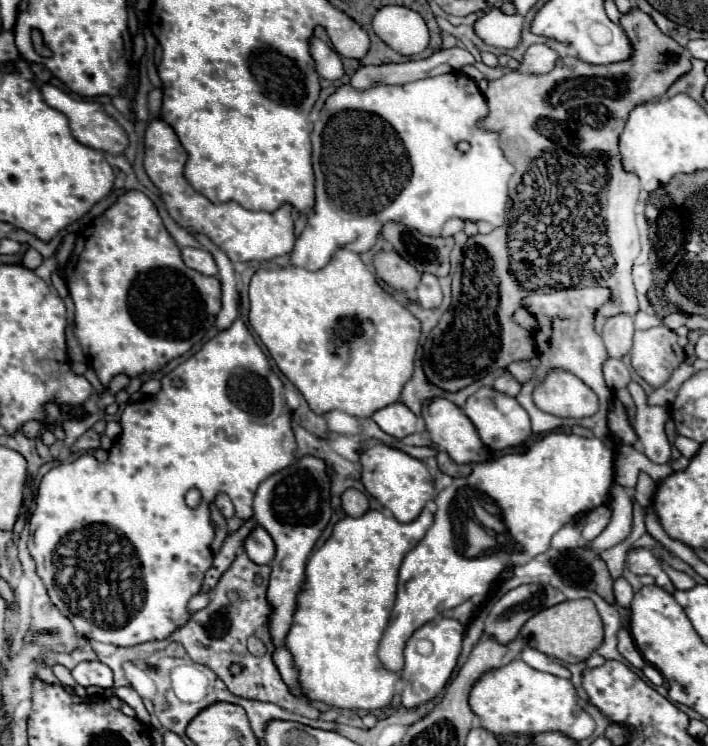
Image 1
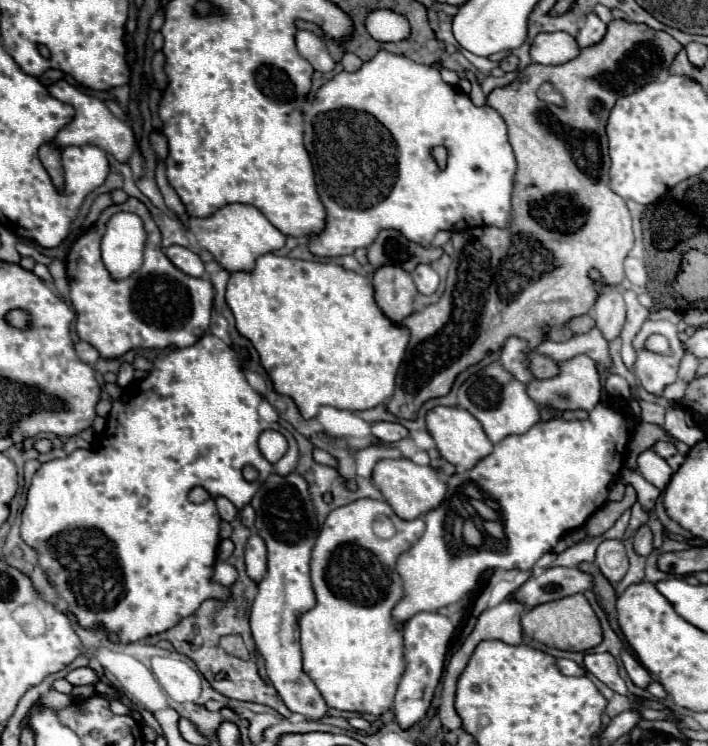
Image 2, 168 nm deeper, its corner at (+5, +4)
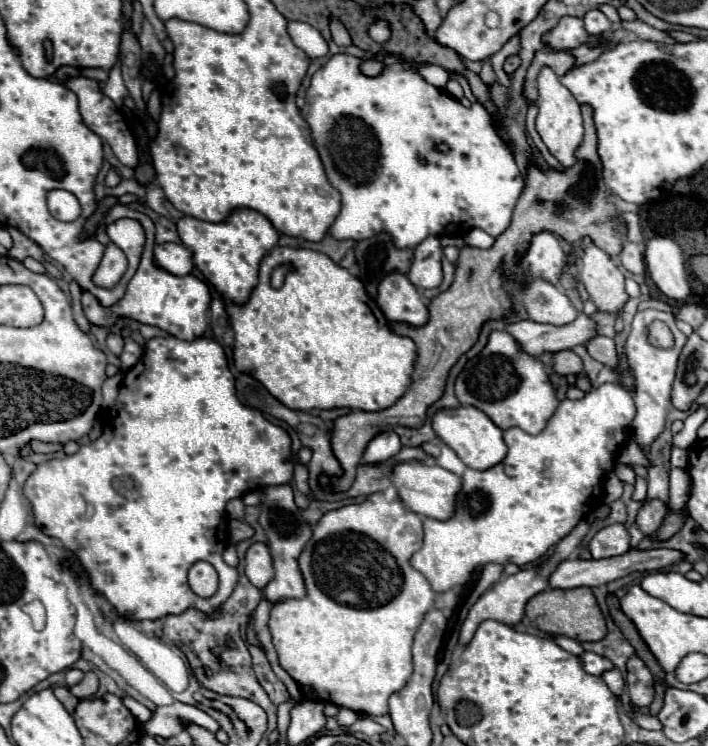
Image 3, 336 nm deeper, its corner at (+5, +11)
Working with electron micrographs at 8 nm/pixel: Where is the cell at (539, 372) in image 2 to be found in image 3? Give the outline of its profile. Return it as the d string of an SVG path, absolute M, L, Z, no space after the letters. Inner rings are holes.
M558 351L554 355L554 371L558 375L572 375L582 371L582 361L574 351Z

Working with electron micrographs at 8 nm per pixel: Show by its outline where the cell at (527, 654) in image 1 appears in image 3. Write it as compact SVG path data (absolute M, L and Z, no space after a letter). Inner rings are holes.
M582 653L580 661L582 661L584 671L590 675L602 675L604 671L612 669L612 663L606 657L600 657L596 653Z

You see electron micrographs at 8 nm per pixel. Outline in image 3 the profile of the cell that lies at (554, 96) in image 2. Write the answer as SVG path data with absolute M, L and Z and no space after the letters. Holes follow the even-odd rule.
M544 67L538 75L538 117L536 117L536 129L542 137L542 141L546 143L546 147L550 149L550 153L564 165L570 167L576 159L574 159L574 151L576 147L582 143L582 115L580 115L580 103L574 99L574 95L560 83L560 77L550 69Z

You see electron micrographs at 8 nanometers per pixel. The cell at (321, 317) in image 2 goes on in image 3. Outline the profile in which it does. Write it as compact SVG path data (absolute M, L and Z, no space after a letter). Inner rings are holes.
M274 247L260 263L260 281L258 285L252 289L250 297L246 303L232 303L226 301L226 313L230 317L230 325L234 329L234 365L238 371L252 375L254 379L258 379L276 399L280 399L280 403L284 403L290 409L296 411L310 411L310 409L334 409L334 407L350 407L350 409L362 409L362 411L380 411L390 407L392 403L396 403L396 399L400 399L404 395L404 391L410 385L410 373L412 373L412 363L416 359L416 345L414 341L410 341L410 337L402 337L396 335L392 329L382 329L378 325L378 319L374 317L372 309L368 307L368 295L366 289L360 281L358 275L350 273L348 269L344 269L342 265L334 263L328 255L320 253L320 251L312 251L312 249L292 249L292 247ZM280 265L288 265L290 271L286 273L284 285L280 289L274 289L270 285L270 275L276 267Z

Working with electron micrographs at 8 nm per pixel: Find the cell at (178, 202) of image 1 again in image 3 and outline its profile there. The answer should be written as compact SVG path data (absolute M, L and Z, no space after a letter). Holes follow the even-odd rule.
M234 209L220 223L184 217L178 219L176 225L182 243L194 253L196 267L228 301L234 303L244 303L248 299L250 291L258 283L258 267L262 257L278 243L278 231L274 225L254 209Z

